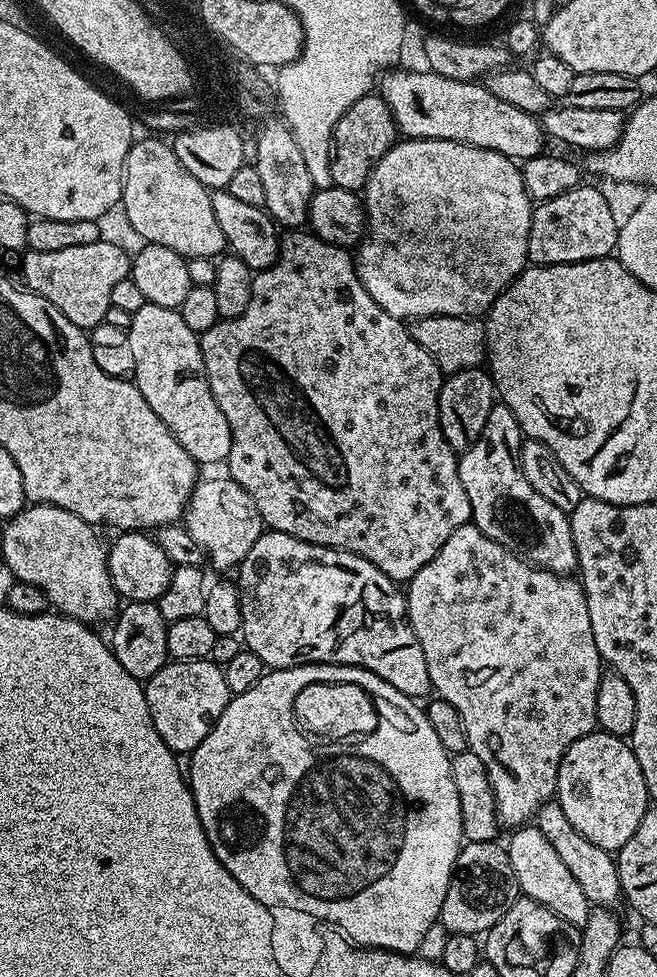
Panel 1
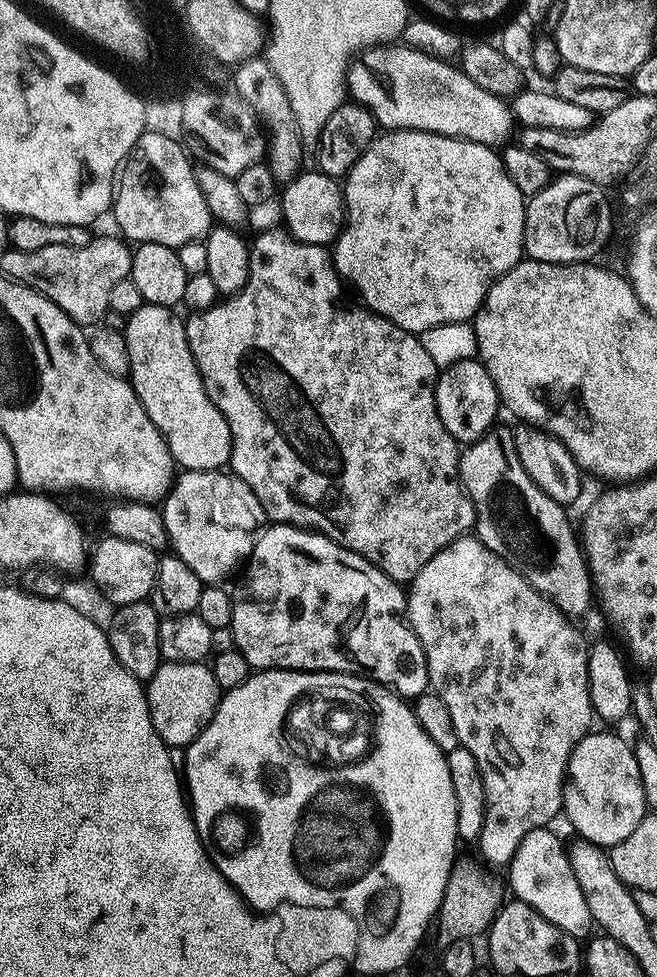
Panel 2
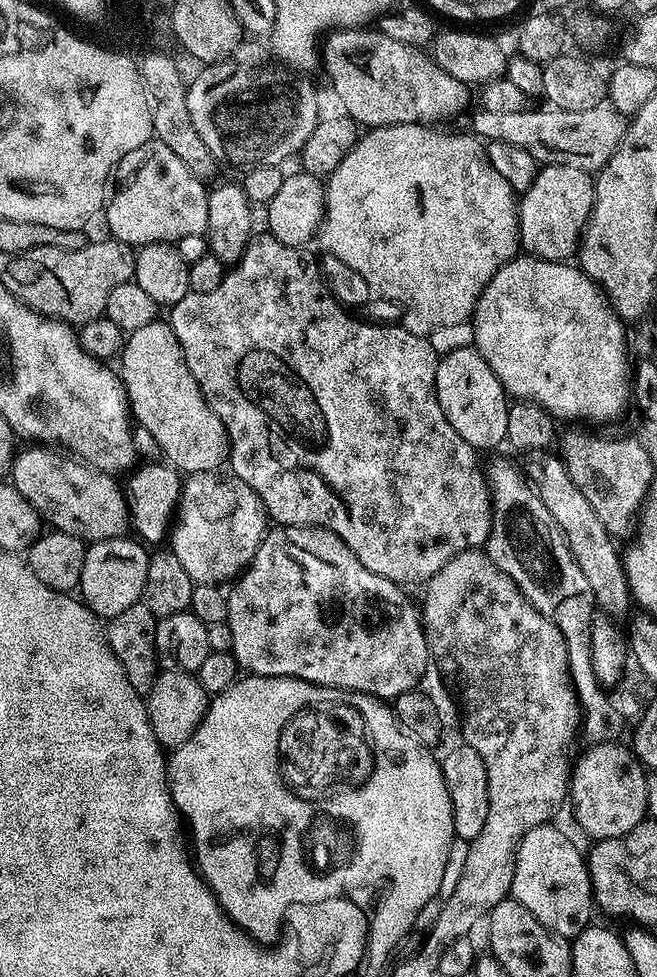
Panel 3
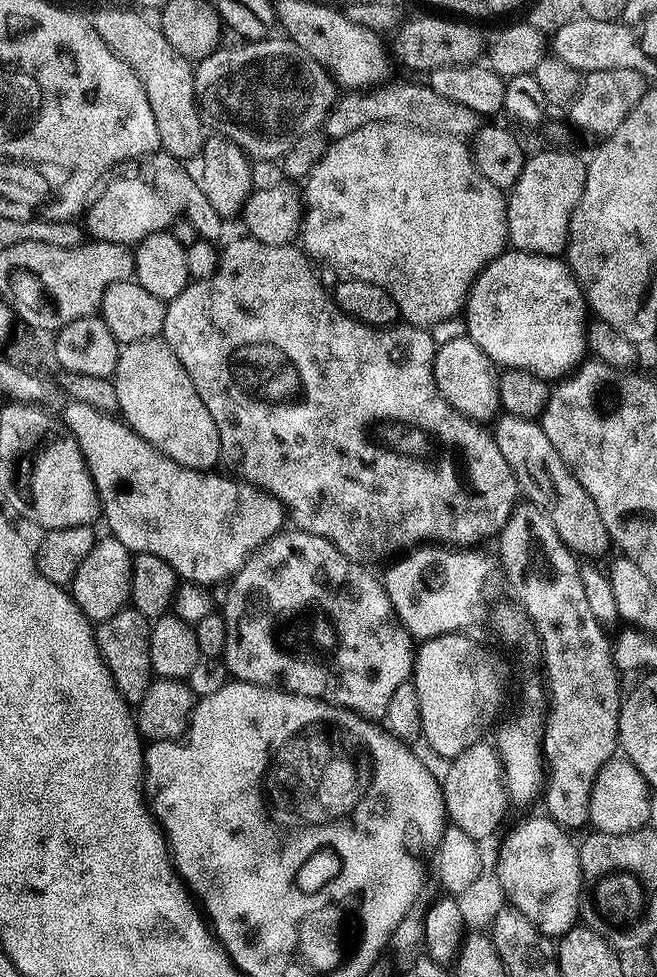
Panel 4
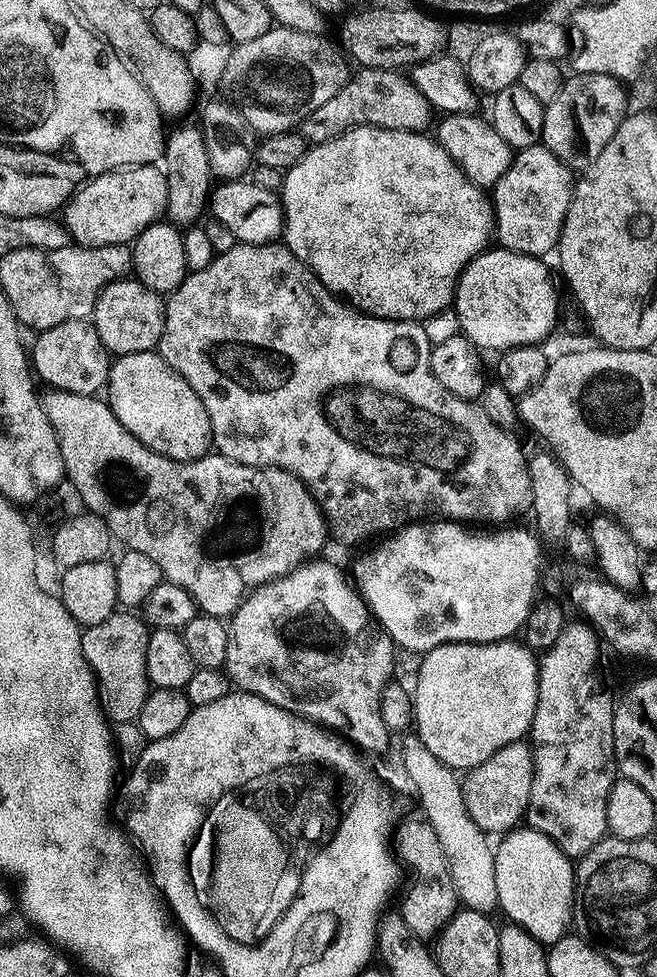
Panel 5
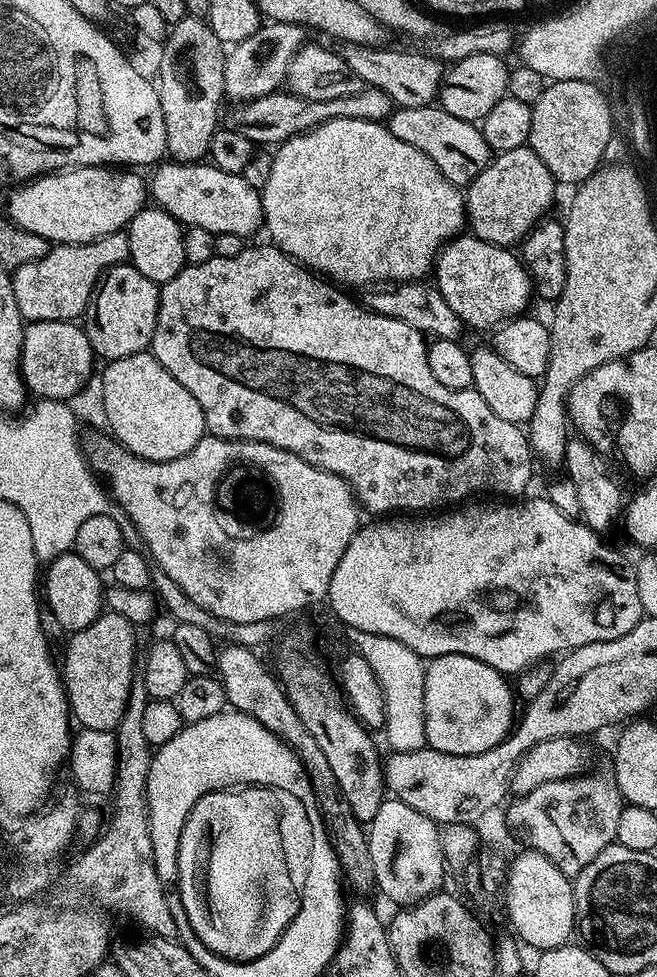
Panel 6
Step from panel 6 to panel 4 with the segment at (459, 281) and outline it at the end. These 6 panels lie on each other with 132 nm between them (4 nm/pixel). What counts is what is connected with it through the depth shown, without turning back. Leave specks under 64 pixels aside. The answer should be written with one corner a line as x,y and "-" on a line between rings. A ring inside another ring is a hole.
506,250
480,271
468,291
467,336
493,364
528,369
552,382
569,375
585,359
584,312
584,292
563,259

